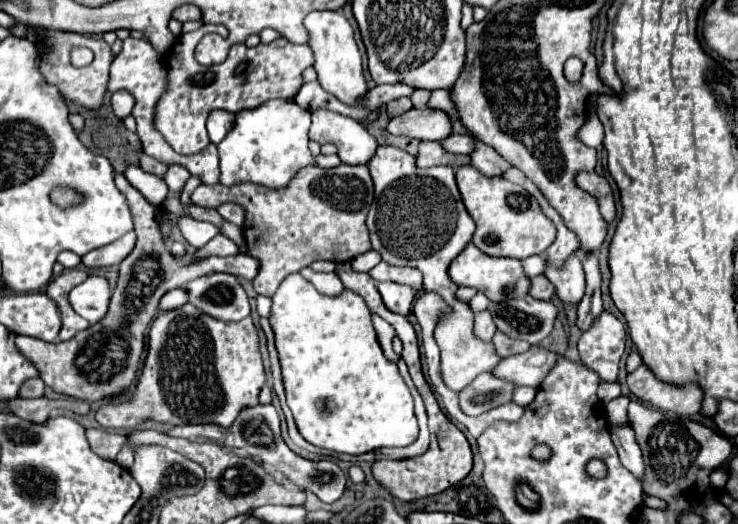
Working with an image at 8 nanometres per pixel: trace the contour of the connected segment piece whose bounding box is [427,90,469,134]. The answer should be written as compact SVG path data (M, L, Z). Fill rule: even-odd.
M433 90L431 92L431 98L427 102L429 108L433 110L443 110L449 118L451 118L451 126L453 126L453 132L457 134L469 134L467 128L459 122L459 114L457 114L457 106L453 106L453 98L451 98L451 92L449 90Z

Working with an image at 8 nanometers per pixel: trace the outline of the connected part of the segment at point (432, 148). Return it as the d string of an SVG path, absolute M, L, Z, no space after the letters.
M421 142L417 152L417 166L419 168L431 168L431 166L453 166L461 168L469 164L467 156L455 156L441 148L439 142Z

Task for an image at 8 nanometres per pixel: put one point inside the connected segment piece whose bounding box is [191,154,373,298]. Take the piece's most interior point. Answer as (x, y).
(286, 230)

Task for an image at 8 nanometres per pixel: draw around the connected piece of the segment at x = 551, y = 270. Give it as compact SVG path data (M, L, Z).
M571 254L567 262L559 268L549 266L543 272L549 282L555 286L555 294L563 304L579 304L585 294L585 272L581 266L581 260Z

